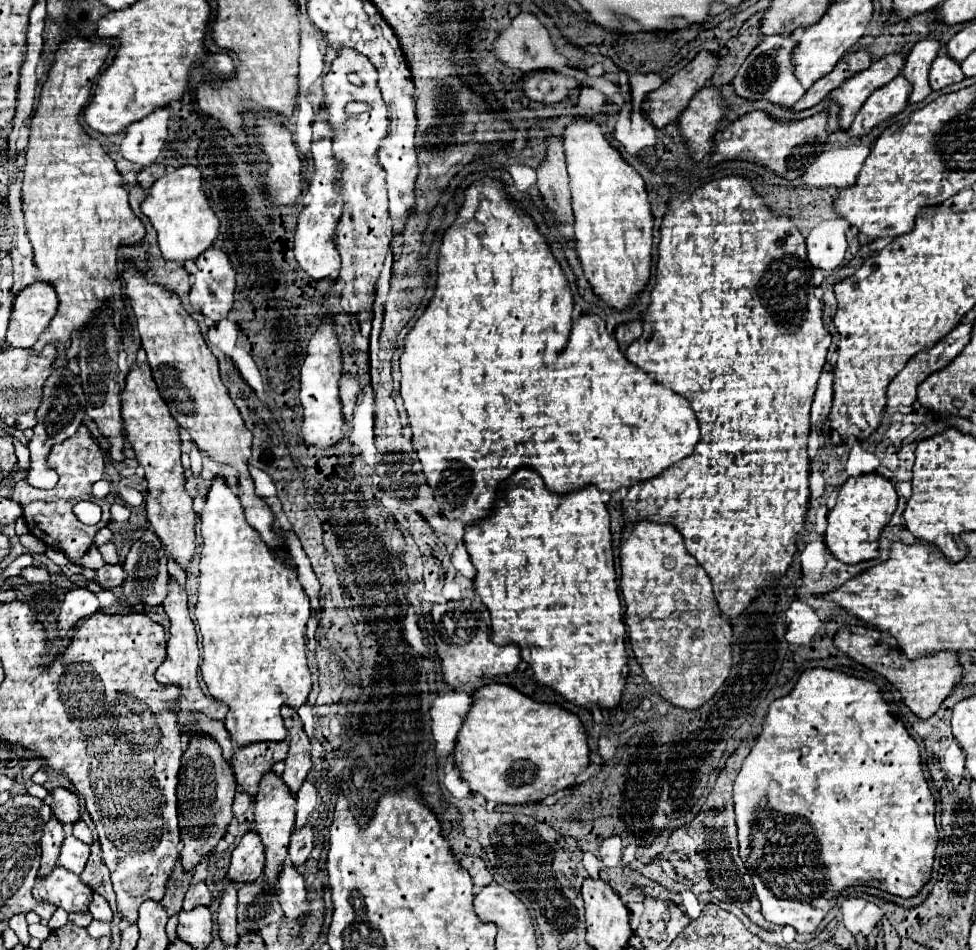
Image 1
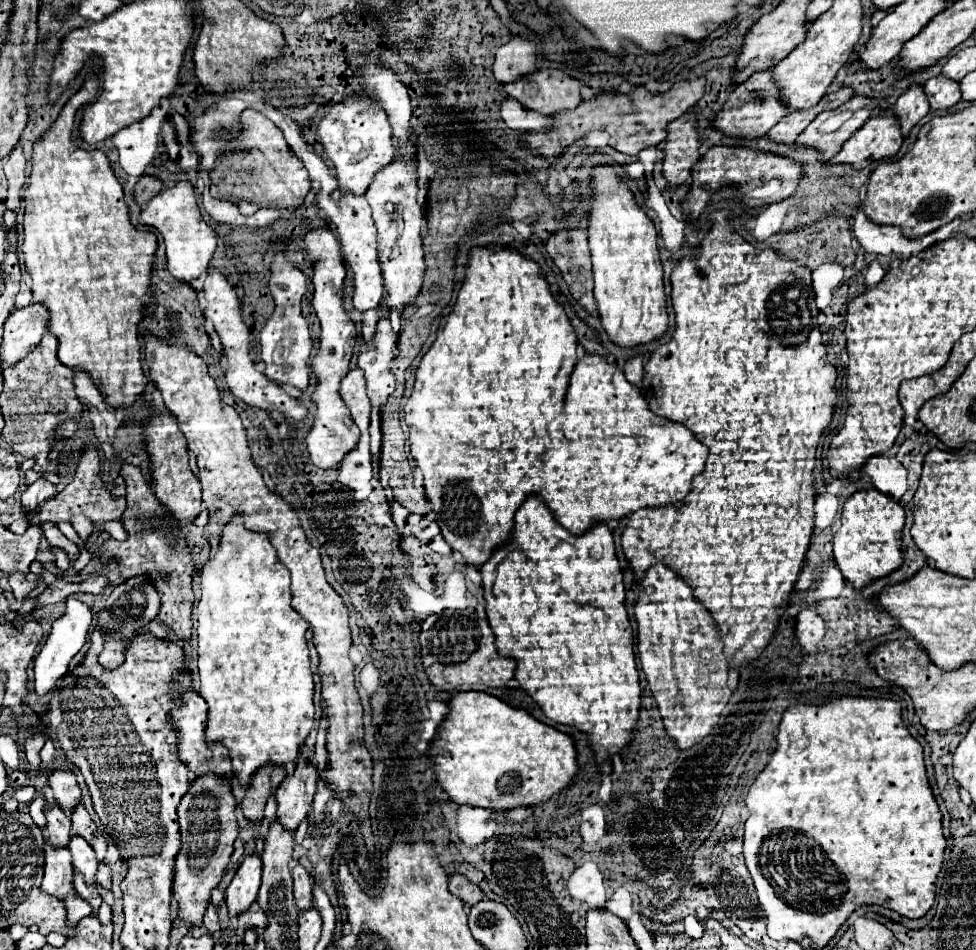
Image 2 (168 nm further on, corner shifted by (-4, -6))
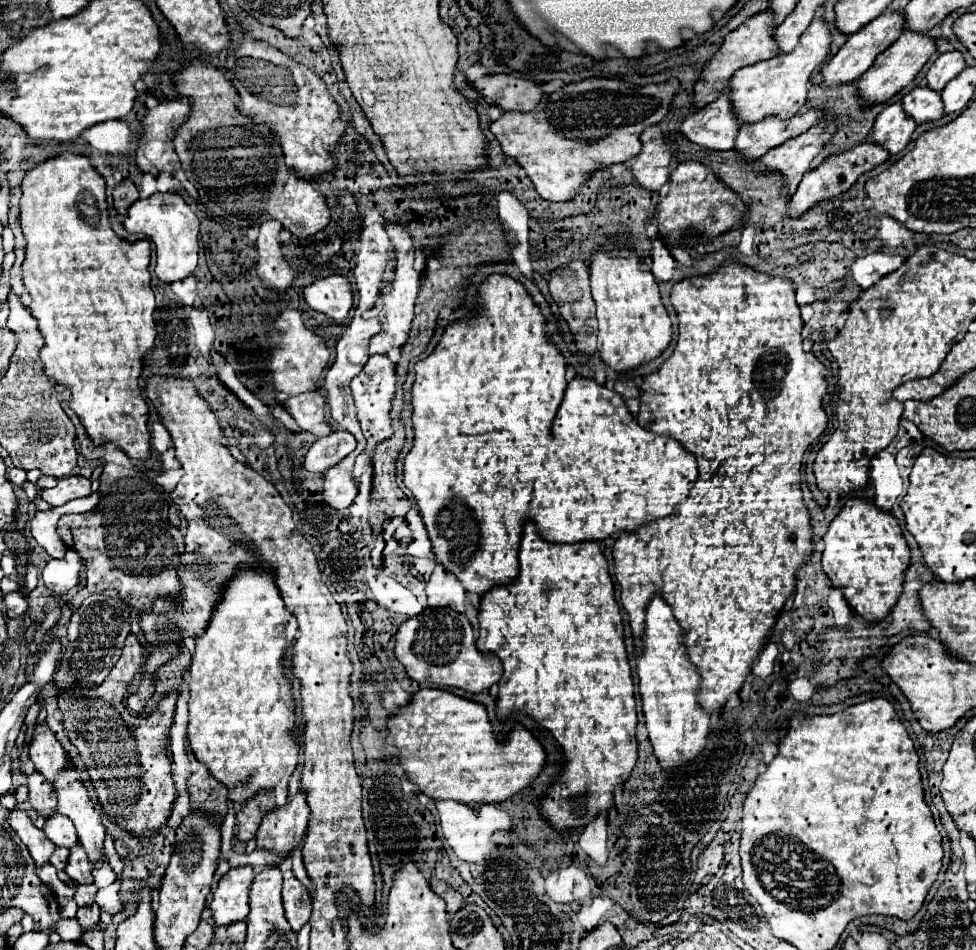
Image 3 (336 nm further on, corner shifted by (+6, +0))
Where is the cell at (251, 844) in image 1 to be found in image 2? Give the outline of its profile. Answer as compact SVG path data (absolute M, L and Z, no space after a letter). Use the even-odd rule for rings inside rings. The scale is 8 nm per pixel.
M256 853L246 855L232 883L226 889L226 907L230 911L230 917L248 911L248 907L256 901L260 889L260 875L262 875L260 855Z

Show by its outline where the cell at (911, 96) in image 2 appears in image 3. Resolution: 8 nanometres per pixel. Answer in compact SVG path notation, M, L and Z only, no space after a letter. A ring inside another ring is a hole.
M894 103L894 105L888 105L876 117L870 139L878 145L884 145L884 149L890 155L896 155L904 151L906 145L912 141L914 129L916 129L916 123L904 113L900 103Z

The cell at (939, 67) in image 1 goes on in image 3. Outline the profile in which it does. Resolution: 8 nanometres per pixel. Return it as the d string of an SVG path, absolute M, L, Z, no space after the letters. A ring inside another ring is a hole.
M914 87L908 95L904 95L902 107L904 107L906 115L916 121L916 125L922 125L928 121L938 121L944 113L940 93L928 89L928 87Z

